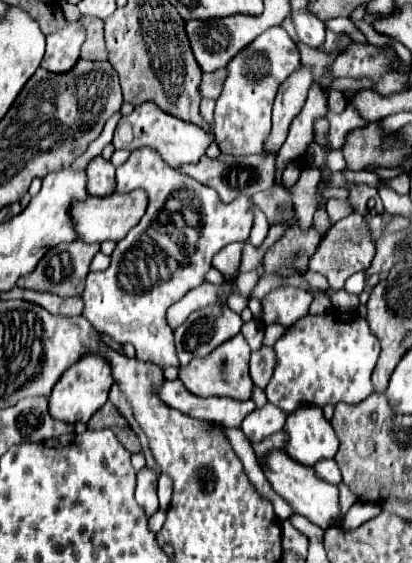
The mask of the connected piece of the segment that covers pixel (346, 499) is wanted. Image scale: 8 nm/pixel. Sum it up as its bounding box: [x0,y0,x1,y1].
[331,481,358,513]

